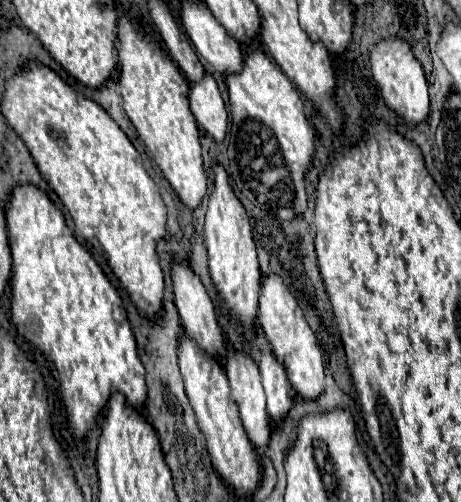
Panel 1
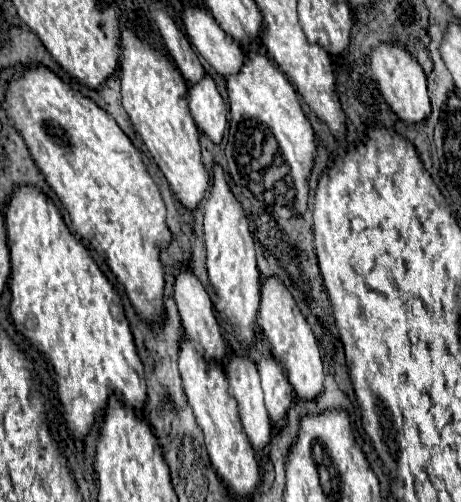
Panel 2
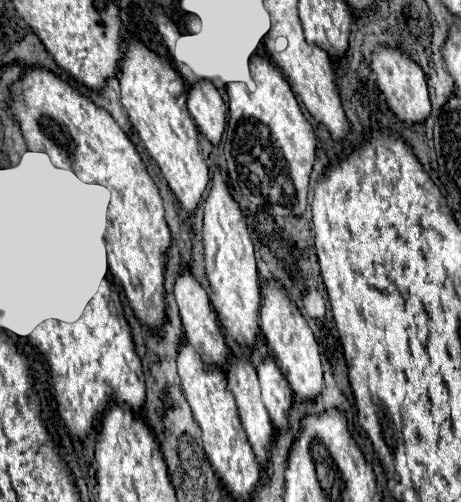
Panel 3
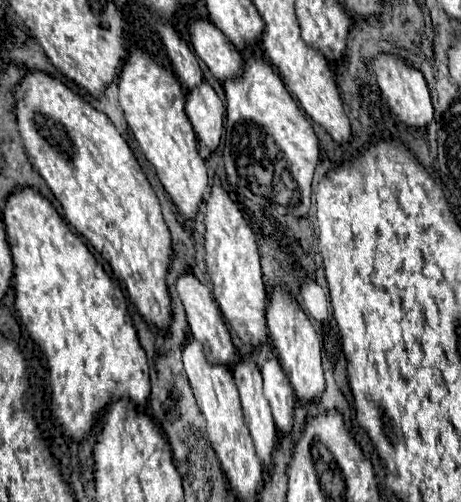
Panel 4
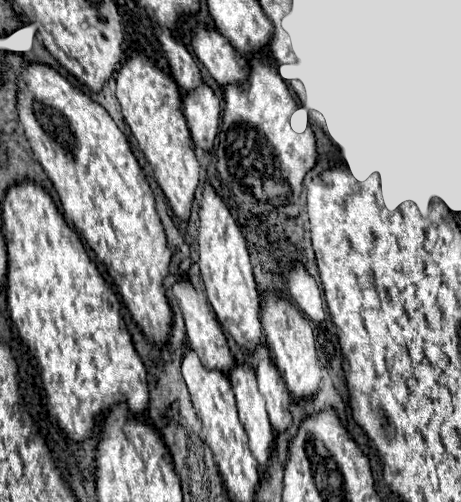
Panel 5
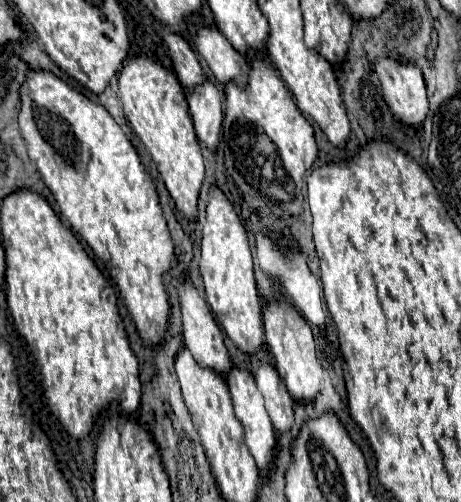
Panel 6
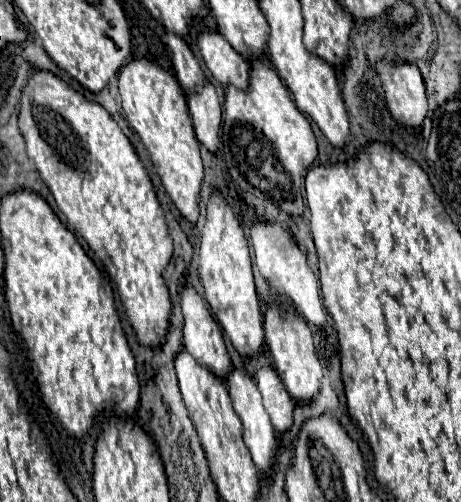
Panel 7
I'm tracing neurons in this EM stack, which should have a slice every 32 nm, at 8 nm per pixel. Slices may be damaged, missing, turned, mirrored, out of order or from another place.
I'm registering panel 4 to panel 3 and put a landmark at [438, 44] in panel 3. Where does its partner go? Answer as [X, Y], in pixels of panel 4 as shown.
[439, 50]

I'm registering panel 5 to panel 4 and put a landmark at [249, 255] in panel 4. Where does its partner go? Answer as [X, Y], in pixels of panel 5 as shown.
[241, 257]

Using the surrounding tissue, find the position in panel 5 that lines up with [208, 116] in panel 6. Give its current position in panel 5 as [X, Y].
[204, 121]

